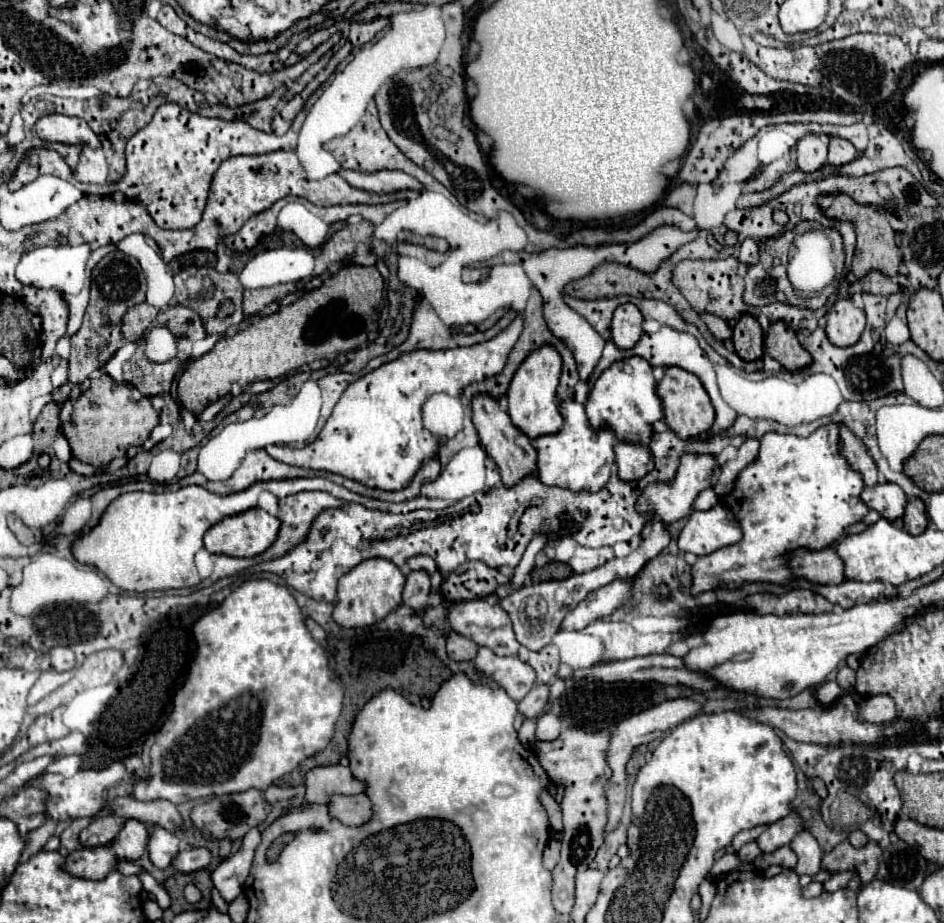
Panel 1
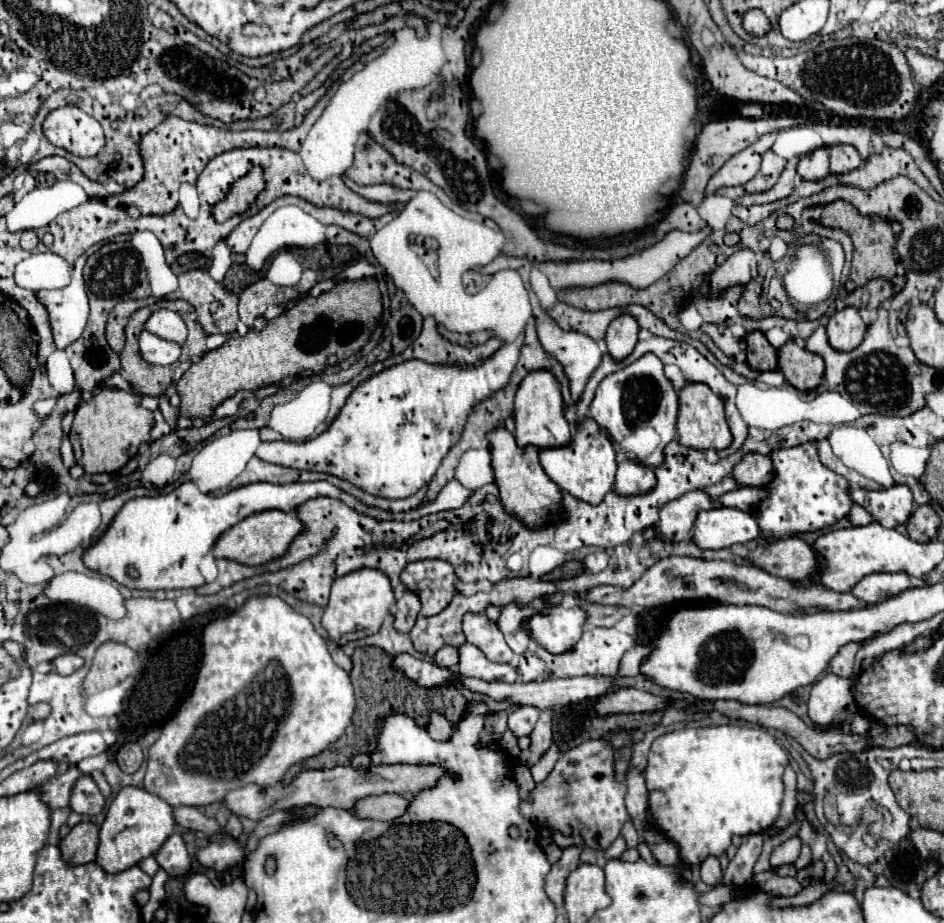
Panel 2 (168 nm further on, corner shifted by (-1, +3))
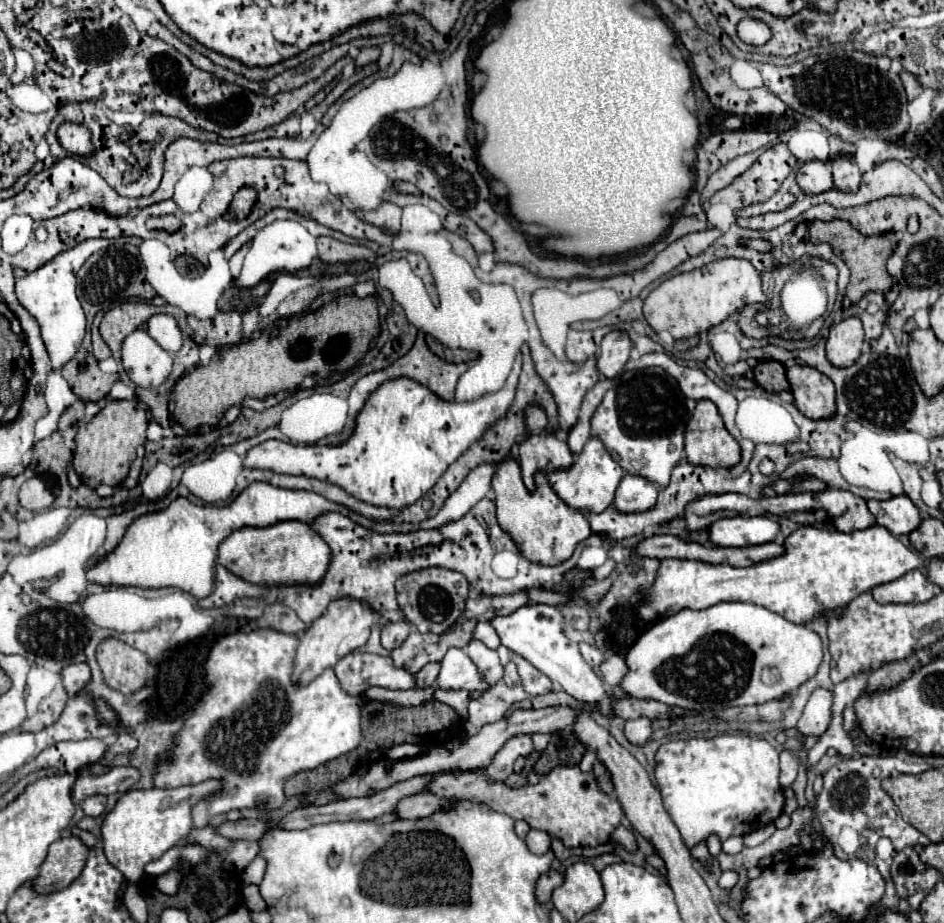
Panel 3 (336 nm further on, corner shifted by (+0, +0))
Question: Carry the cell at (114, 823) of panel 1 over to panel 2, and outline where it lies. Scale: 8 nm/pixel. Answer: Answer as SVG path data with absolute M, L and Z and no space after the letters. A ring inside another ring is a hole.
M94 822L76 824L70 834L60 842L60 850L70 864L88 864L96 858L100 828Z

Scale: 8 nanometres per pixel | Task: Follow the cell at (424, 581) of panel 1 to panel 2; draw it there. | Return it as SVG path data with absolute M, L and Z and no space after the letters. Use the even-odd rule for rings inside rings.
M404 590L402 598L396 602L396 606L398 606L398 610L394 614L394 618L396 618L394 628L398 632L410 632L420 614L420 608L422 608L418 594L412 590Z

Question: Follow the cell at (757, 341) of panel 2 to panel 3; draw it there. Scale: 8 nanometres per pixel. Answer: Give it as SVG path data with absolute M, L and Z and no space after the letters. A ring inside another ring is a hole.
M765 361L753 369L757 385L761 385L767 393L781 393L789 391L789 383L785 377L785 367L777 361Z

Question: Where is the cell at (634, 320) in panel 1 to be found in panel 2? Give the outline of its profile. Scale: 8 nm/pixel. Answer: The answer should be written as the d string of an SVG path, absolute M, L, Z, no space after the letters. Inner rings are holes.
M620 314L618 318L614 318L604 338L608 346L608 354L612 354L612 358L616 360L624 360L638 342L638 330L640 326L634 316Z

